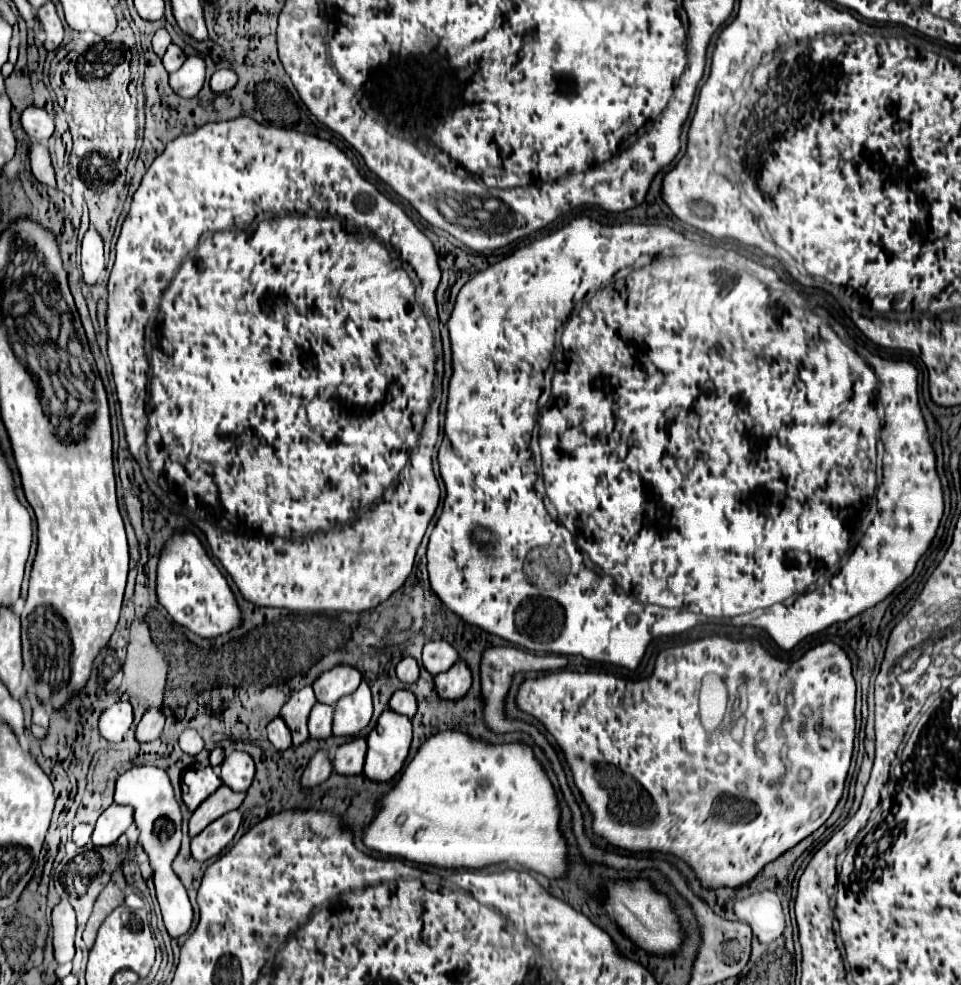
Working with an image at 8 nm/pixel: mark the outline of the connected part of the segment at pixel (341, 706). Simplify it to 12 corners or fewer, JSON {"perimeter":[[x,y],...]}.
{"perimeter":[[371,690],[357,692],[335,704],[333,734],[357,736],[373,716]]}

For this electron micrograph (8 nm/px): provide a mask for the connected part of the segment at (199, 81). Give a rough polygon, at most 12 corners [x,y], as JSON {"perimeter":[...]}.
{"perimeter":[[191,56],[169,76],[181,98],[199,94],[205,82],[205,62]]}

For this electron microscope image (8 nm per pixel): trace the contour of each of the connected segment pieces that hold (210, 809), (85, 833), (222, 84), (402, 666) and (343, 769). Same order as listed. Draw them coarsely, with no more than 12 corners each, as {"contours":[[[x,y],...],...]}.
{"contours":[[[225,784],[189,820],[197,836],[213,820],[239,808],[245,794]],[[78,824],[72,841],[83,847],[91,841],[93,826]],[[217,70],[209,80],[211,92],[229,92],[237,84],[233,70]],[[403,658],[397,664],[397,678],[413,684],[419,678],[415,658]],[[355,738],[339,746],[333,772],[361,774],[367,742]]]}

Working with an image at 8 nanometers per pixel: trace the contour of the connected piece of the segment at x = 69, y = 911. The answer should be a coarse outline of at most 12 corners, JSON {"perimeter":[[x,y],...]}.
{"perimeter":[[67,902],[51,914],[55,960],[75,956],[75,910]]}

